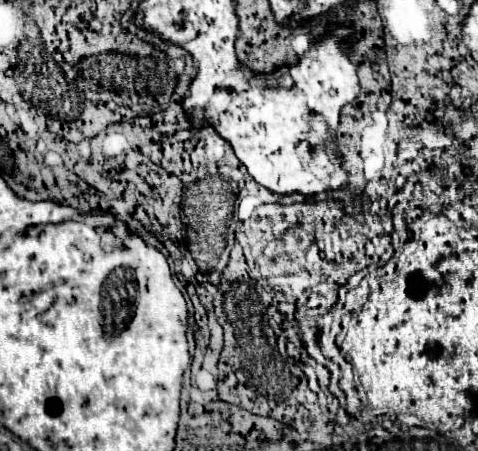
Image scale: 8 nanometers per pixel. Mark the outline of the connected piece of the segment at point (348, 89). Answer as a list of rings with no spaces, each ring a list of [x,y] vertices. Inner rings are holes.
[[[329,23],[329,35],[323,41],[313,43],[309,51],[305,51],[305,55],[301,55],[297,65],[293,65],[291,69],[295,87],[299,83],[299,89],[303,89],[303,93],[309,97],[309,111],[313,111],[315,115],[325,115],[325,121],[337,121],[341,107],[359,97],[357,69],[341,51],[341,43],[347,43],[351,33],[351,29],[335,27]]]

